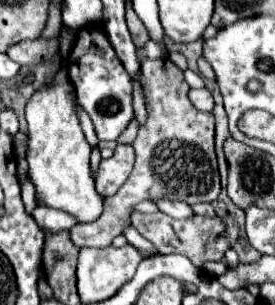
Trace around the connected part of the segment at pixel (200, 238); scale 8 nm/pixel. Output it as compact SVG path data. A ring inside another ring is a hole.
M162 212L158 214L146 214L146 228L138 230L146 240L150 240L160 254L184 254L192 260L196 266L204 266L204 262L210 260L222 260L226 252L226 240L224 240L224 224L220 218L206 218L206 216L194 216L188 220L174 220Z

